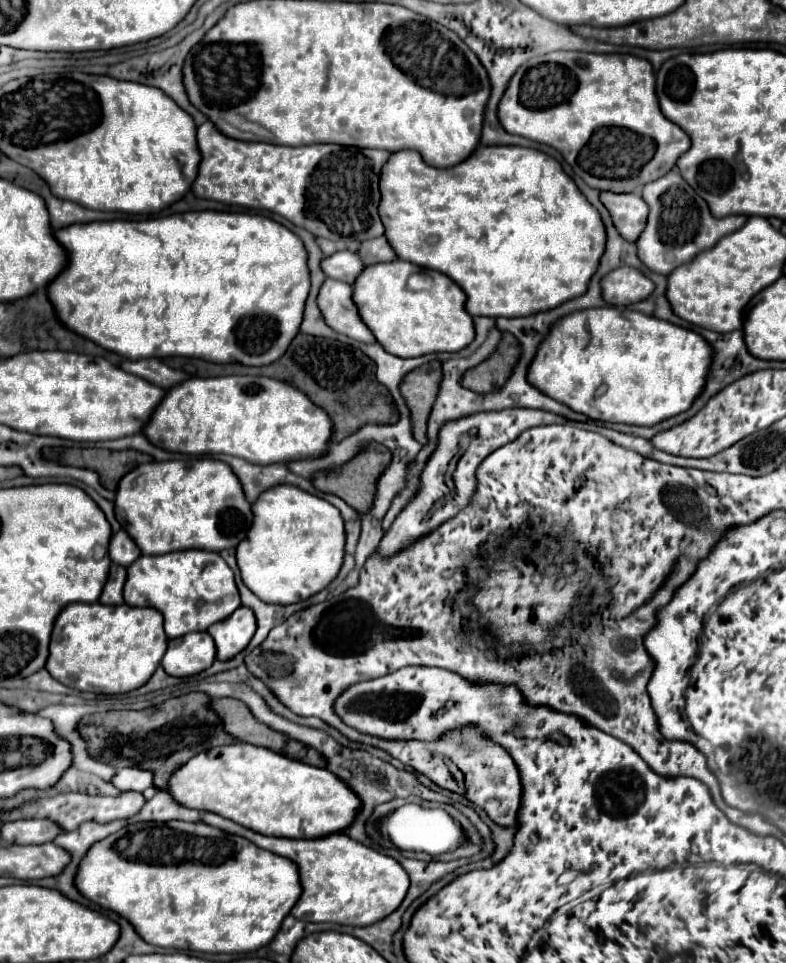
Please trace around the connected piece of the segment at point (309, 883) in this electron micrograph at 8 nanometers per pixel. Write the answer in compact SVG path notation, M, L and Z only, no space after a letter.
M203 811L201 821L223 831L241 835L265 851L291 859L299 869L299 879L303 887L303 895L291 909L291 915L301 921L365 927L393 913L407 895L409 875L405 873L405 869L401 869L401 865L393 857L369 849L363 843L349 839L345 833L333 833L317 839L283 839L255 833L215 813Z

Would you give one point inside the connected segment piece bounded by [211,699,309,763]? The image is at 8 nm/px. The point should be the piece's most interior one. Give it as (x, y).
(236, 719)

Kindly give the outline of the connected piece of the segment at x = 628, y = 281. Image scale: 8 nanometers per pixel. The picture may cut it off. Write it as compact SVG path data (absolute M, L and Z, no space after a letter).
M619 267L601 279L601 297L607 305L625 307L645 299L653 291L653 283L633 267Z

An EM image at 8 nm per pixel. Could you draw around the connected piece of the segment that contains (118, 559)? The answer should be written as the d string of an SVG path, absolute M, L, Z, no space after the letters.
M119 531L119 533L111 535L111 541L109 541L109 557L111 557L113 563L127 567L139 555L141 555L139 547L133 543L133 539L125 531Z

